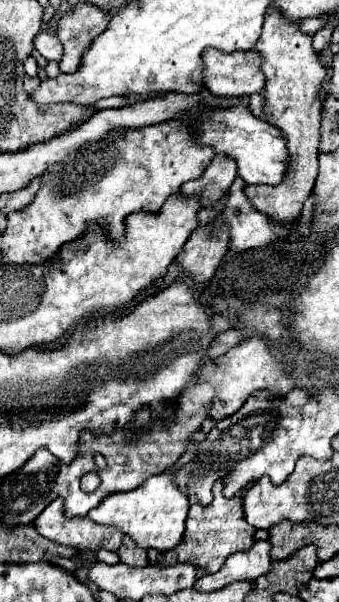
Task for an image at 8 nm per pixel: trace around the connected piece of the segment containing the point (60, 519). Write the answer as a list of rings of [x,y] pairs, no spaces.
[[[52,500],[34,520],[36,530],[58,544],[74,546],[78,550],[118,550],[122,542],[122,532],[116,526],[102,526],[90,522],[90,518],[66,518],[64,500]]]

